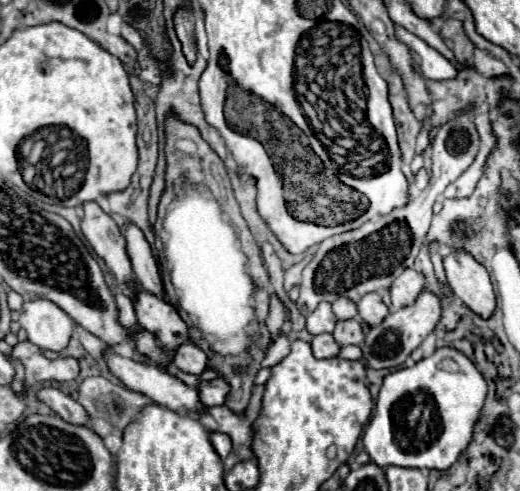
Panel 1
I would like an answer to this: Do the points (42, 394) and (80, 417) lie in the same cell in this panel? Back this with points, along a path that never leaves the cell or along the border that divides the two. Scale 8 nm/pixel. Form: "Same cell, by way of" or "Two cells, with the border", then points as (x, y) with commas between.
Same cell, by way of (70, 404)

